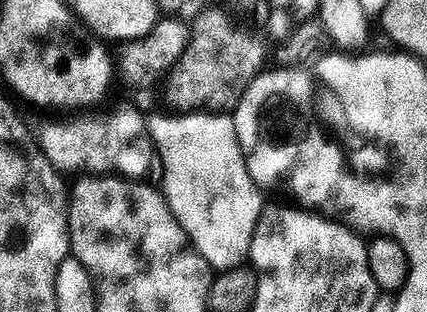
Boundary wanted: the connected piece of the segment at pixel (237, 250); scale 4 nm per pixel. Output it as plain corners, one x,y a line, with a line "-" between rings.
202,110
164,113
149,116
145,132
156,151
158,167
163,167
161,191
167,198
167,205
185,230
190,244
202,254
212,269
222,272
238,268
248,259
256,222
265,200
261,198
262,189
253,182
245,166
244,154
237,142
234,119
223,112

